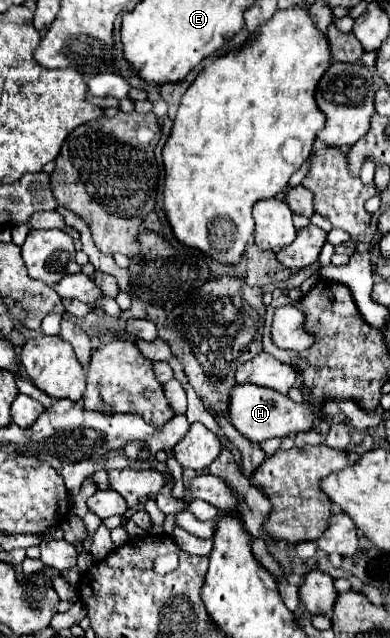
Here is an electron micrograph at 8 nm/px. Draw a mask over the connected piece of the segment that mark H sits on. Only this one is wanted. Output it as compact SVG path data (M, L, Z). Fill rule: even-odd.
M237 385L235 393L231 393L229 421L243 437L253 443L261 443L271 437L287 437L297 435L301 431L311 431L317 421L317 415L307 403L295 403L287 395L277 393L275 389L261 385Z

